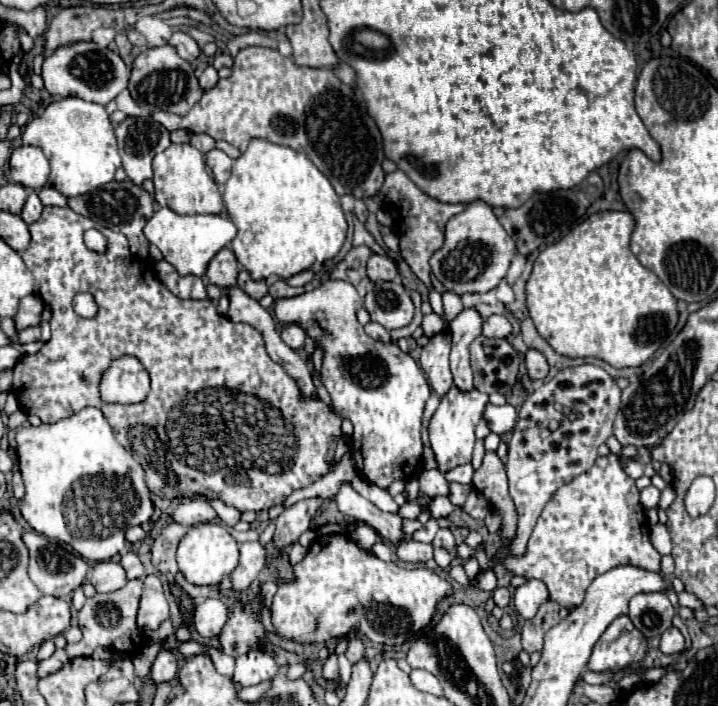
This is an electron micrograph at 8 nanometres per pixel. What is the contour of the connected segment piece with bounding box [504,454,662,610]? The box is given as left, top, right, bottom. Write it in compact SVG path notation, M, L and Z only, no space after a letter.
M608 454L596 458L596 464L588 472L580 474L570 484L558 488L558 492L542 510L528 540L526 552L522 556L506 556L504 566L514 576L542 580L550 592L550 600L558 602L562 608L574 610L582 604L586 588L592 584L596 576L624 564L660 572L660 558L662 556L648 538L648 522L644 508L640 506L638 488L634 486L634 480L624 472L620 458L616 454Z

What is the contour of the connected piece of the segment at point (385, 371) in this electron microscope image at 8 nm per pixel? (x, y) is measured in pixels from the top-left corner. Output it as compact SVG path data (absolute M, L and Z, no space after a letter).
M326 280L324 284L320 284L318 288L314 288L314 290L310 290L310 292L304 292L304 294L300 294L300 296L292 296L292 298L278 298L278 300L274 302L274 314L276 314L276 318L278 318L282 324L298 324L298 326L302 326L302 328L306 330L306 334L308 334L316 344L322 346L322 350L324 350L324 356L322 356L322 384L326 386L326 390L328 390L328 394L330 394L330 398L332 398L332 406L336 408L336 412L338 412L340 416L348 418L348 420L354 424L352 456L354 456L354 460L356 460L356 466L358 466L358 468L362 466L360 469L361 474L367 480L385 489L388 488L394 480L398 480L398 478L412 478L412 476L416 476L416 472L418 472L418 468L420 468L420 464L422 464L420 428L422 428L424 404L426 404L426 400L428 400L428 396L430 396L430 386L428 386L428 380L424 378L424 370L414 362L414 358L412 358L410 354L402 352L394 342L384 344L384 342L380 342L380 340L372 340L372 338L364 332L364 326L362 326L362 324L358 322L358 318L356 318L356 314L358 314L360 308L362 308L362 298L358 296L354 284L344 282L344 280Z

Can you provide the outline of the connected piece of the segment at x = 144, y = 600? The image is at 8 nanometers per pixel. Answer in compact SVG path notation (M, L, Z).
M150 574L144 578L140 610L138 610L138 626L142 630L158 630L158 626L168 620L168 600L162 590L162 582L158 576Z

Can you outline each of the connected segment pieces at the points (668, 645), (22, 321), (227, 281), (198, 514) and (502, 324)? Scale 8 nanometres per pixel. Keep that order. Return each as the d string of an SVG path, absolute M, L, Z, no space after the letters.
M668 628L664 634L662 634L662 638L660 638L660 650L664 652L664 654L680 654L682 650L684 650L684 646L686 646L686 642L684 642L684 636L682 636L682 632L678 630L678 628Z
M30 294L30 296L22 298L20 306L18 306L18 312L14 314L16 332L22 332L24 328L30 328L30 326L38 326L42 310L44 310L44 302L38 296Z
M226 246L226 248L222 248L222 252L218 252L218 256L214 256L214 260L210 260L206 278L210 284L216 284L222 290L226 290L230 286L236 286L238 272L240 272L238 260L236 260L234 252L230 250L230 246Z
M192 498L192 500L184 500L172 514L172 518L178 524L184 526L194 526L200 522L212 522L218 518L218 514L214 512L214 508L210 506L210 502L206 498Z
M490 316L482 324L482 334L486 338L506 338L512 332L512 326L506 316Z

